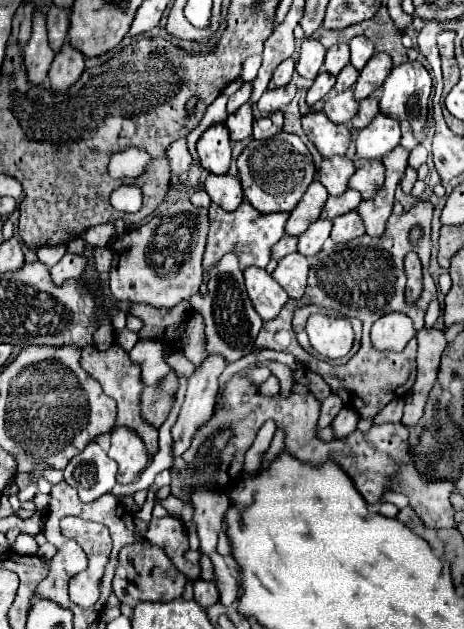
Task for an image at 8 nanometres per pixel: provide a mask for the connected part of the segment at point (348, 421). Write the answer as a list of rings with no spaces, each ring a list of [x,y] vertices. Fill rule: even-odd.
[[[343,408],[337,418],[333,420],[333,430],[335,430],[335,436],[343,438],[347,434],[351,434],[355,428],[357,428],[357,422],[359,422],[359,412],[357,410],[351,410],[351,408]]]

